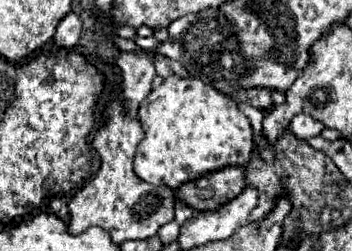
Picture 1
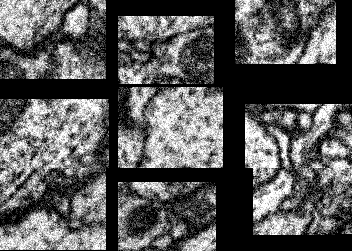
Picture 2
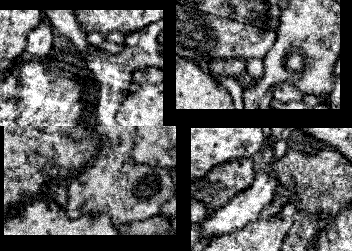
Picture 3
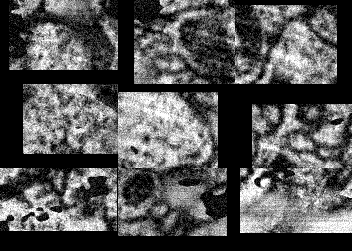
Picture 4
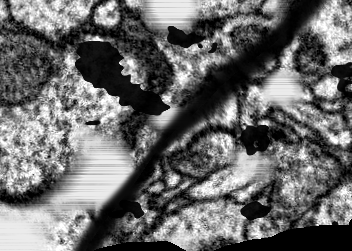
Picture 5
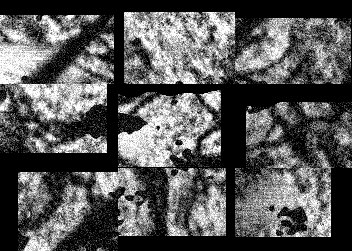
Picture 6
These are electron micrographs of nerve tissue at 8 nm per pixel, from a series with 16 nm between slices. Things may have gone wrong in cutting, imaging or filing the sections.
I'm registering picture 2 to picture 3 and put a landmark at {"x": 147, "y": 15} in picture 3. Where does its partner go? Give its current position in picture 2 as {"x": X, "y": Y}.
{"x": 175, "y": 27}

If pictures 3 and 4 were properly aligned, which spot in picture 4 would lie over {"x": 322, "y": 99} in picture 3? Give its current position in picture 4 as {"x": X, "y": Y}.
{"x": 335, "y": 154}

